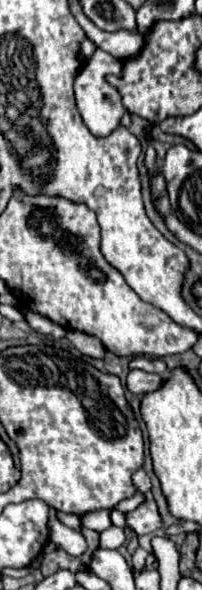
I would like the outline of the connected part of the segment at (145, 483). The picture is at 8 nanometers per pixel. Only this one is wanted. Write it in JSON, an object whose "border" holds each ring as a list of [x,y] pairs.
{"border":[[[139,468],[139,470],[135,472],[133,482],[135,482],[135,486],[137,486],[139,492],[147,492],[147,490],[151,488],[151,480],[149,480],[149,476],[147,476],[147,472],[145,472],[143,468]]]}

